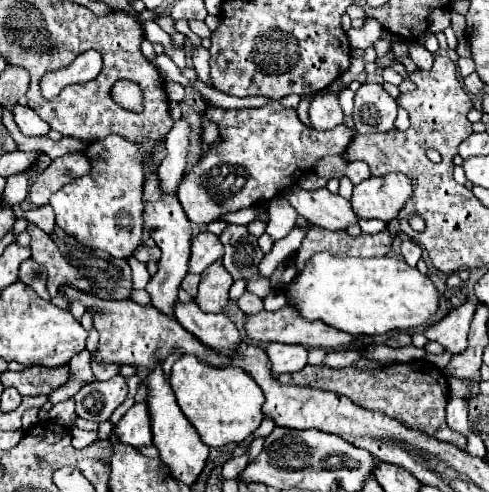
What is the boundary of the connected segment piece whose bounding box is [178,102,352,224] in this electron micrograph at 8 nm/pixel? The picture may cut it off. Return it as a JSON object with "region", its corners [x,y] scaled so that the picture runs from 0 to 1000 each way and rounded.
{"region":[[[569,207],[495,224],[425,220],[421,236],[450,260],[446,297],[413,317],[364,378],[364,407],[380,439],[401,455],[425,455],[462,431],[556,407],[601,378],[601,366],[638,350],[663,317],[699,313],[720,285],[720,264],[708,252],[650,268],[618,252],[605,224],[577,220]]]}

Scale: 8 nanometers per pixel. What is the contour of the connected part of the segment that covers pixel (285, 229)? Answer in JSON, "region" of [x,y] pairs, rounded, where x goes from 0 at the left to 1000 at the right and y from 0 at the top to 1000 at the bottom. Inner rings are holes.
{"region":[[[585,407],[552,411],[548,435],[552,435],[552,447],[544,455],[544,472],[552,476],[556,488],[573,488],[573,484],[589,480],[589,472],[605,459],[609,435]]]}

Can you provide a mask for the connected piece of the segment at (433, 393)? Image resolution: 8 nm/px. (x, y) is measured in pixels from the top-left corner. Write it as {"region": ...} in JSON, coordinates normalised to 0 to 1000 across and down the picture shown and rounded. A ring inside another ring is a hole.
{"region":[[[867,732],[855,736],[834,736],[834,740],[789,740],[769,756],[736,756],[724,744],[712,748],[671,748],[663,740],[654,744],[622,744],[618,752],[601,760],[573,760],[569,768],[573,780],[601,780],[601,785],[630,785],[646,793],[675,793],[687,801],[699,801],[716,809],[724,821],[748,829],[748,833],[773,833],[789,846],[810,850],[814,858],[855,870],[871,882],[883,882],[888,890],[904,898],[920,898],[937,911],[953,911],[953,886],[924,874],[912,862],[912,821],[916,821],[916,768],[912,760]]]}

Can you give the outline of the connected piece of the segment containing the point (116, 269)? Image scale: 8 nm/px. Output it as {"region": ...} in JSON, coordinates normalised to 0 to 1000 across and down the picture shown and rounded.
{"region":[[[119,455],[110,459],[110,472],[102,476],[102,484],[115,492],[115,500],[123,504],[127,520],[151,541],[160,545],[160,553],[184,573],[188,593],[209,606],[209,610],[258,610],[266,606],[270,593],[270,557],[266,557],[266,541],[262,528],[245,528],[245,524],[225,524],[225,516],[209,512],[209,508],[176,508],[168,496],[160,496],[160,488],[151,480],[139,480],[127,463],[119,463]]]}

